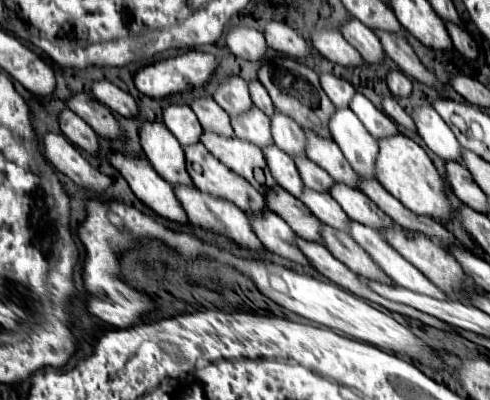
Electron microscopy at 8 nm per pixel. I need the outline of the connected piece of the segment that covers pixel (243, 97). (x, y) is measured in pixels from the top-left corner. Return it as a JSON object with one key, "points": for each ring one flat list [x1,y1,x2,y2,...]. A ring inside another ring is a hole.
{"points":[[230,77,226,83,222,83,220,89,216,89,214,93,214,101,220,103,220,107,226,109,230,117,246,113,248,109,254,107,248,93,248,83,240,77]]}

